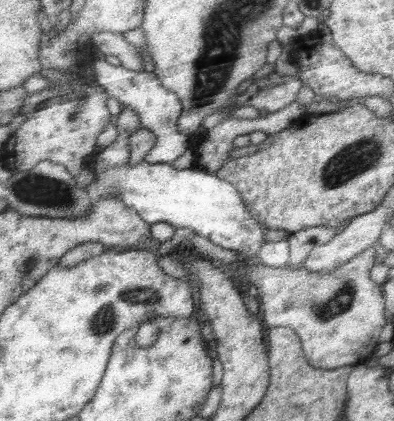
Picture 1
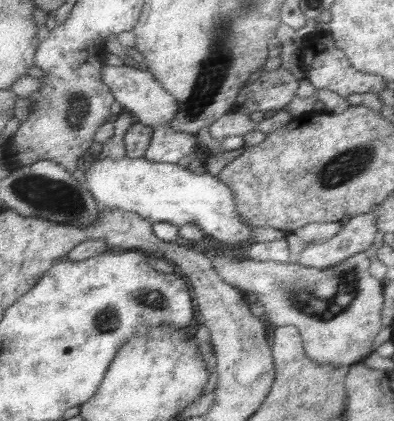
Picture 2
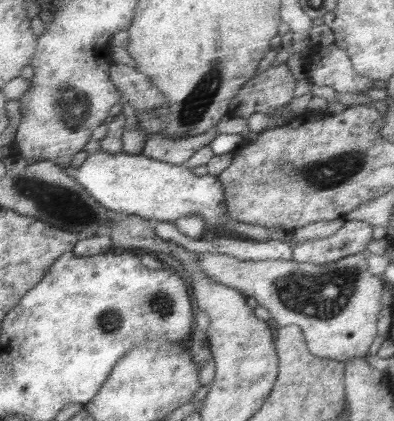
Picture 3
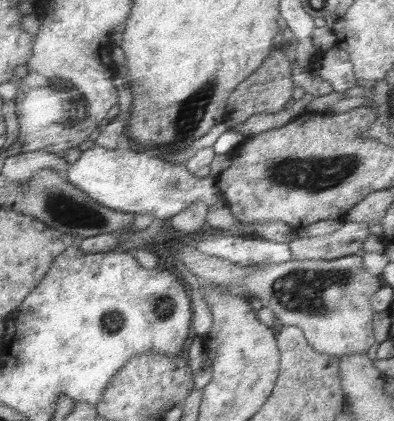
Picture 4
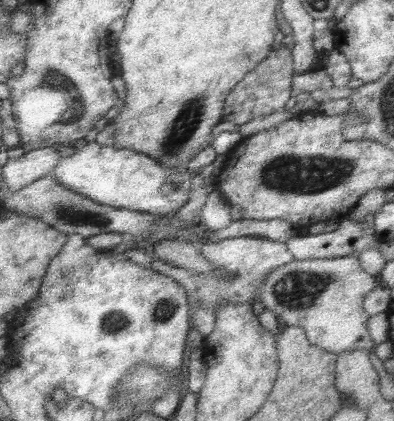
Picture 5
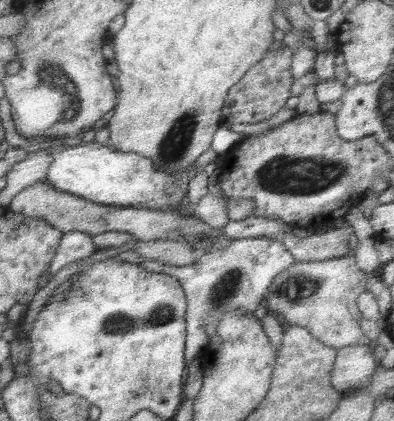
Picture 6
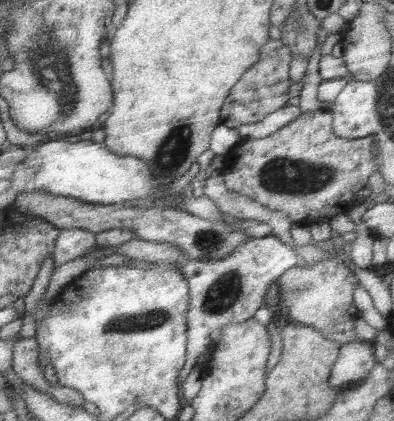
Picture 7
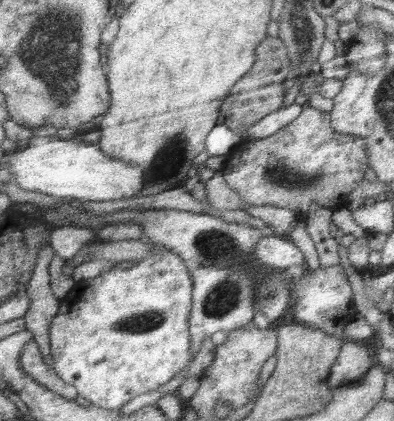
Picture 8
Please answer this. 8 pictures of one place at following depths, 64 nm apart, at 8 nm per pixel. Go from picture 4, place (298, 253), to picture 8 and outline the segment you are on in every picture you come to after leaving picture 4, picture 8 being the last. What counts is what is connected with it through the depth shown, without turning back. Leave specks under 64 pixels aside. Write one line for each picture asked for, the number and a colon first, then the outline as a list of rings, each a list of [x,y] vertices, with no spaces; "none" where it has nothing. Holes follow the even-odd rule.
5: [[[339,218],[339,228],[333,232],[325,232],[325,234],[309,234],[309,236],[291,236],[289,240],[285,240],[283,244],[287,246],[287,250],[291,252],[293,260],[331,260],[331,258],[341,258],[341,256],[351,256],[355,254],[351,248],[351,242],[355,238],[363,236],[363,226],[353,222],[351,218]]]
6: [[[345,222],[339,230],[327,230],[323,236],[307,236],[307,238],[297,238],[291,232],[283,230],[279,234],[281,244],[293,254],[295,264],[303,262],[323,262],[323,260],[333,260],[333,258],[343,258],[347,256],[347,236],[355,234],[353,228]]]
7: [[[213,170],[213,174],[205,180],[203,196],[205,196],[205,198],[211,198],[223,214],[237,216],[237,218],[243,218],[243,220],[257,220],[257,222],[269,224],[269,226],[271,226],[271,230],[273,230],[273,236],[277,236],[285,246],[293,246],[293,248],[297,250],[299,266],[301,266],[301,268],[303,268],[303,266],[313,266],[313,264],[317,264],[317,262],[321,262],[321,260],[323,260],[323,250],[321,250],[321,248],[315,248],[315,246],[313,246],[313,240],[311,240],[311,244],[309,244],[309,246],[305,246],[305,248],[297,248],[297,244],[295,244],[295,242],[293,242],[293,238],[291,238],[289,222],[287,222],[287,214],[285,214],[285,212],[279,212],[279,210],[271,212],[271,210],[269,210],[269,208],[265,208],[263,204],[259,204],[259,202],[255,202],[255,200],[251,200],[251,198],[247,198],[247,196],[241,196],[241,194],[237,194],[237,192],[229,190],[229,188],[225,186],[225,178],[223,178],[223,172],[221,172],[221,170]]]
8: [[[215,172],[213,178],[205,182],[205,190],[209,196],[209,202],[213,208],[219,210],[245,210],[247,214],[261,218],[265,224],[271,224],[275,228],[275,236],[287,238],[287,222],[293,218],[293,212],[289,208],[277,208],[277,206],[243,206],[239,194],[229,188],[223,180],[223,172]]]

